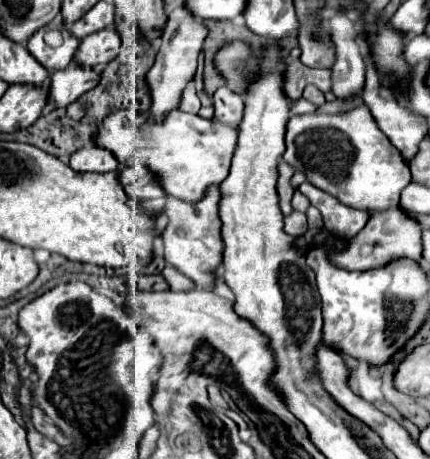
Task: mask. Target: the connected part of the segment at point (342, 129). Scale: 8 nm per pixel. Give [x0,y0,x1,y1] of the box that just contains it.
[283,106,411,210]

